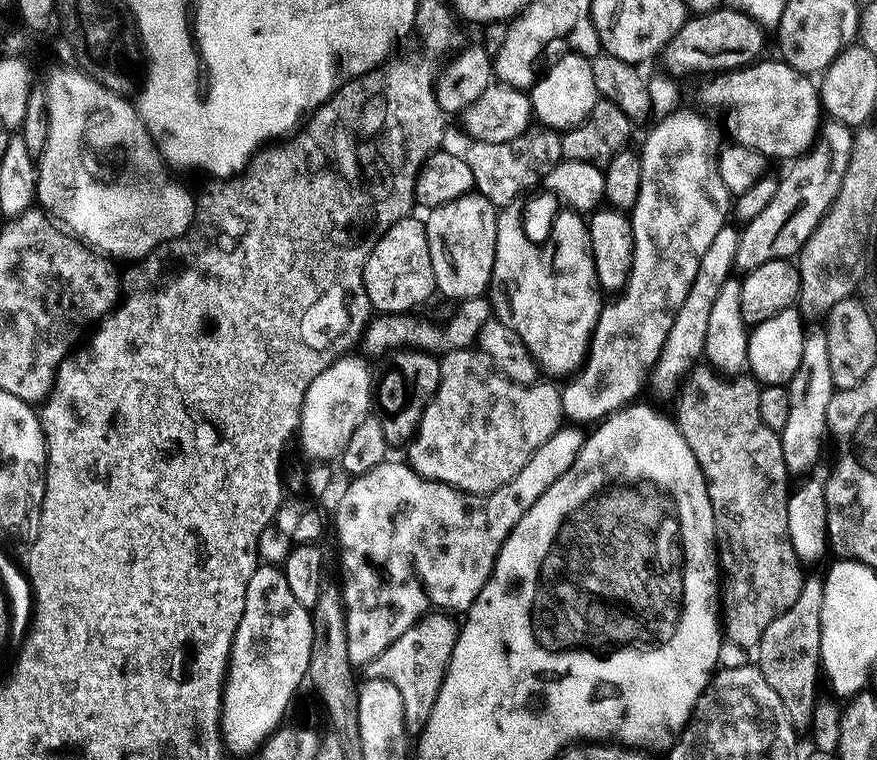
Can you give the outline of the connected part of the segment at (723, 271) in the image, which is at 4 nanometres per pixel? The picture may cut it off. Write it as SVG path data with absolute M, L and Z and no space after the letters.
M725 226L715 236L714 242L710 242L706 254L702 254L698 274L694 274L694 282L690 286L690 294L686 294L686 302L682 302L682 310L678 310L674 318L674 326L670 326L670 334L660 350L656 364L651 368L650 384L652 382L654 395L675 397L682 381L692 371L697 361L703 357L710 310L714 306L714 298L718 298L718 290L733 275L739 241L740 232L732 229L732 226Z

